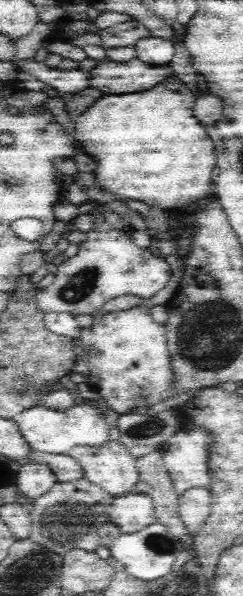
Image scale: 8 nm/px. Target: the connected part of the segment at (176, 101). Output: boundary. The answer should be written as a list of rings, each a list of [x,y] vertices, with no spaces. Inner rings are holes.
[[[178,82],[176,90],[160,84],[146,92],[106,96],[92,104],[76,122],[76,140],[84,154],[96,162],[96,180],[106,192],[114,192],[146,204],[158,204],[158,208],[196,209],[214,194],[214,146],[206,134],[206,128],[194,118],[192,106],[196,98],[190,90]]]

